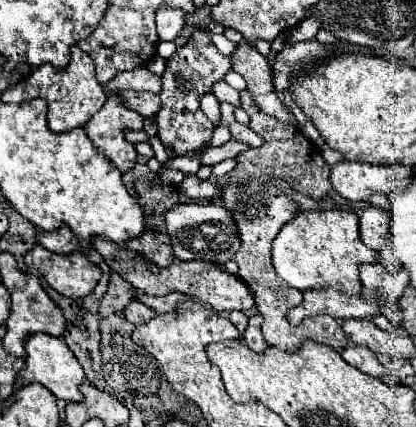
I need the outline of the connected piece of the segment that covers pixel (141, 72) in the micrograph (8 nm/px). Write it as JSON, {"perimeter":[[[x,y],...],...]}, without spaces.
{"perimeter":[[[139,66],[129,72],[117,74],[113,80],[105,84],[107,90],[141,90],[141,92],[151,92],[159,94],[161,92],[161,78],[155,76],[147,66]]]}

